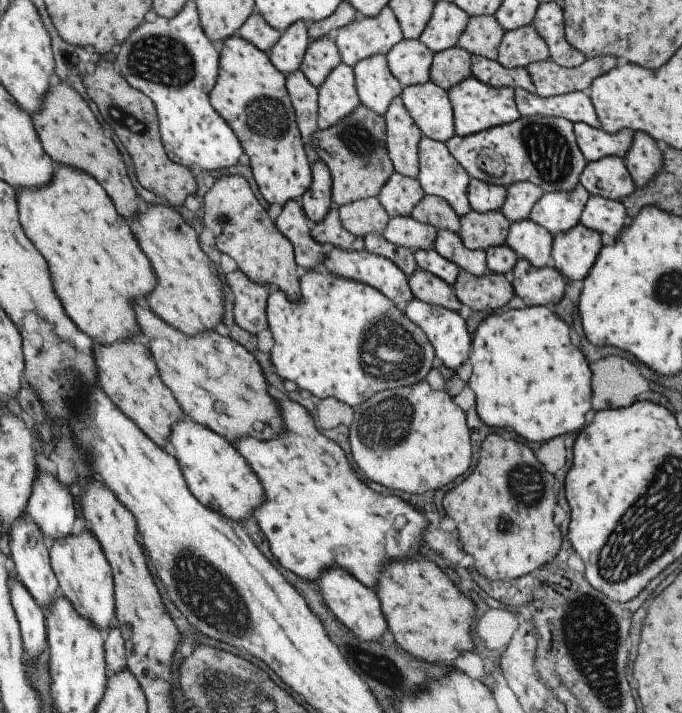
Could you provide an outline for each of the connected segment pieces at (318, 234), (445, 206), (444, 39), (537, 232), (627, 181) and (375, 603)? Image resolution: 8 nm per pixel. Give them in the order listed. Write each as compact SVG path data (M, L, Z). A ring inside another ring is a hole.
M337 206L330 207L328 214L314 224L311 235L325 247L336 246L347 251L361 251L365 248L363 238L352 234L342 226Z
M424 195L411 212L412 218L421 223L428 223L438 230L448 229L458 233L461 222L452 205L434 195Z
M437 2L426 28L419 36L420 42L433 53L455 47L469 20L469 14L453 2Z
M528 218L510 224L506 244L518 255L519 259L526 259L536 268L552 264L551 250L553 235Z
M604 156L600 160L590 161L580 173L579 182L590 196L603 196L613 201L631 195L637 187L625 160L619 156Z
M343 568L325 570L318 582L322 584L326 604L344 626L348 626L360 640L366 640L366 642L382 640L382 634L389 630L389 626L381 608L379 596L374 590L364 586Z

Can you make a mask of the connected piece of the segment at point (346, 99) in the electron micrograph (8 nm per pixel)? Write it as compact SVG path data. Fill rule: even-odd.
M344 62L332 69L317 93L317 128L322 130L348 116L361 103L353 67Z

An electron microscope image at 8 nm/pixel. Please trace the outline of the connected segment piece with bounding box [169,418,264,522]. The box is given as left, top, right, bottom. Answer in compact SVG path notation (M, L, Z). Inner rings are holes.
M190 418L179 421L172 427L169 444L184 478L188 480L190 492L202 504L208 504L208 508L216 508L216 512L226 514L226 518L244 522L264 502L264 488L258 476L250 470L248 462L228 440L204 428L204 425L194 423Z

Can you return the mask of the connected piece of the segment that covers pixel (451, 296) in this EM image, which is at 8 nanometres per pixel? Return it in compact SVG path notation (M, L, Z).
M417 268L409 276L409 287L421 301L459 312L465 319L469 315L470 308L457 299L453 287L431 272Z

